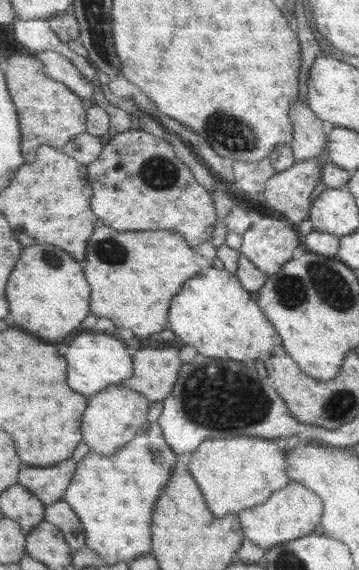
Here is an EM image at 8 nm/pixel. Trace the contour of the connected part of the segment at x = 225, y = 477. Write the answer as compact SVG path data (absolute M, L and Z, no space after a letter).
M241 436L229 440L207 439L197 452L186 458L186 462L191 462L191 464L187 464L188 467L202 486L211 510L219 517L225 517L231 513L239 515L241 511L269 502L270 498L289 480L287 474L283 472L285 468L289 468L289 462L285 462L283 450L279 450L276 439L251 438L251 436Z

